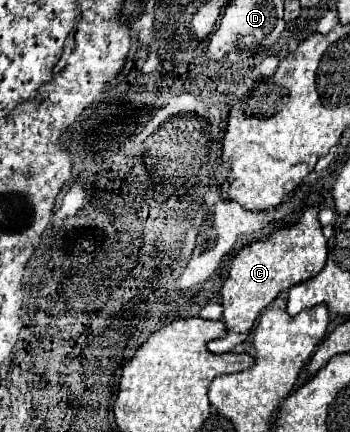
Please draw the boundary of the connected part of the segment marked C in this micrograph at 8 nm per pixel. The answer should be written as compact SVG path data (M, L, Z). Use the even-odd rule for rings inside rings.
M316 206L306 208L304 214L294 224L270 234L268 238L252 242L250 246L240 250L238 256L232 260L230 274L222 286L224 324L228 328L228 334L220 340L208 342L208 350L216 354L232 352L234 346L242 344L248 338L260 312L280 292L316 276L324 268L326 258L328 258L328 244L326 244L326 236L322 234Z

